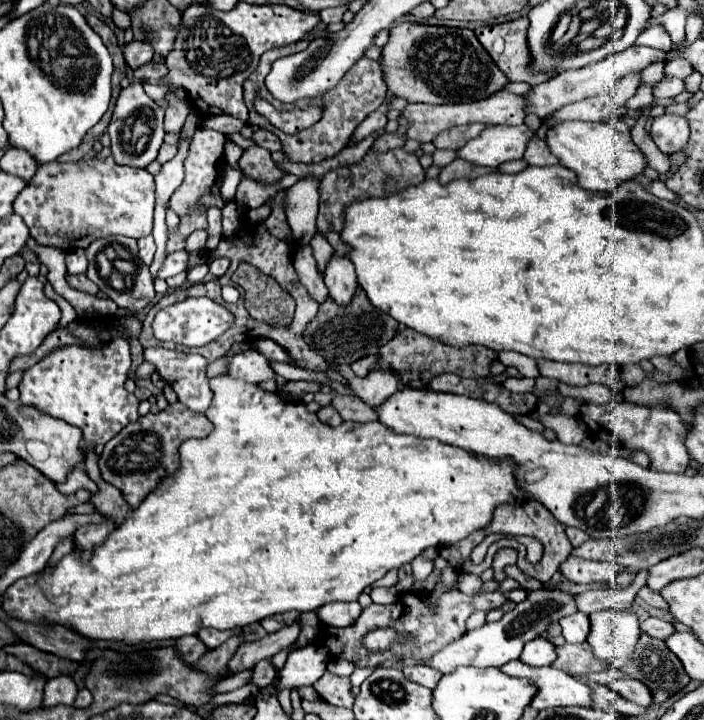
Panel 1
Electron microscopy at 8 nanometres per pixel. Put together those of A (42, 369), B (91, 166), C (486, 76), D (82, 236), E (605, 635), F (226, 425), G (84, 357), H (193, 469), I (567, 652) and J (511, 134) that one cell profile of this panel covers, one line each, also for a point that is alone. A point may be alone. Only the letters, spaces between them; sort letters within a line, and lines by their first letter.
A G
B D
C
E
F H
I
J

